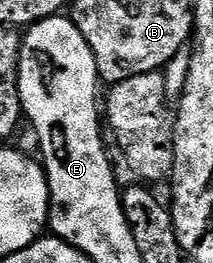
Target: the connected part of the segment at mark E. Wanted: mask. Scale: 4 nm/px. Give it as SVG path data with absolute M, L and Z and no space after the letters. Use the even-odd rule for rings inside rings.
M68 16L48 17L24 30L21 43L21 58L17 64L18 85L21 88L21 108L28 124L37 132L37 140L45 145L43 166L49 178L49 220L48 228L52 236L65 240L65 233L77 233L77 229L109 229L109 221L85 221L85 217L109 217L109 197L101 185L119 183L113 165L109 161L107 142L101 138L103 121L97 118L97 64L95 55L81 34L81 26L76 20L68 21Z

